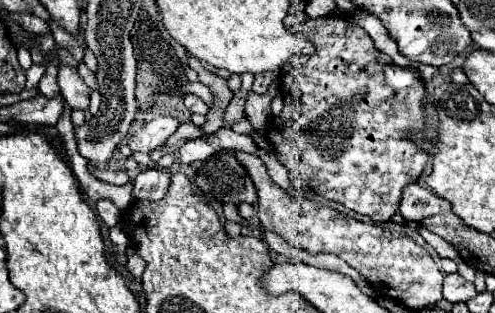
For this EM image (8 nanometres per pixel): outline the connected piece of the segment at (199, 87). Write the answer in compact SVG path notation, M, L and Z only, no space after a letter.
M187 83L187 85L183 85L181 93L193 93L197 97L201 97L209 107L215 105L215 97L213 97L211 89L207 85L203 85L203 83Z

